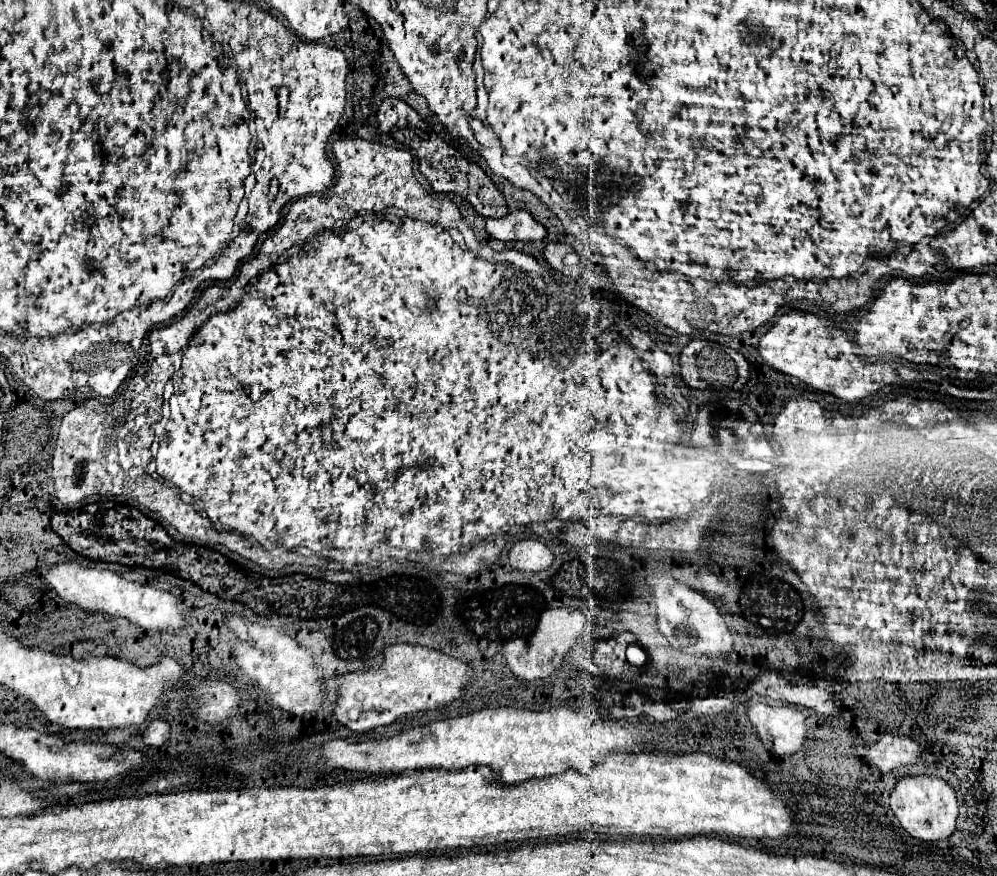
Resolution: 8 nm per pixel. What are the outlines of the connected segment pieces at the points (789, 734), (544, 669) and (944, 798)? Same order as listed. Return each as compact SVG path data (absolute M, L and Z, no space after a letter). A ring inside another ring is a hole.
M755 705L749 711L767 751L785 757L801 751L805 741L805 717L789 705Z
M545 609L539 617L539 625L535 633L527 641L507 641L505 645L505 659L511 671L521 679L545 679L551 677L559 665L565 661L569 649L581 639L585 633L589 619L583 611L577 609Z
M903 777L897 781L891 793L891 811L899 819L901 827L913 837L949 837L955 829L957 819L957 797L955 791L937 777Z

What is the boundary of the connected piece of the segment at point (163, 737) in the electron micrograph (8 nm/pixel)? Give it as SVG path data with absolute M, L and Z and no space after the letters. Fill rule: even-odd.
M155 719L143 735L143 743L147 747L161 747L169 739L169 723L165 719Z

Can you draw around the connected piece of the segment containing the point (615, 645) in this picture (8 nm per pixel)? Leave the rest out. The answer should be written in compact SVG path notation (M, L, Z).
M621 633L619 641L617 639L595 641L595 647L593 647L593 653L591 653L593 661L603 667L603 671L609 679L623 679L625 677L623 675L625 665L627 665L625 649L631 643L637 643L635 635L631 635L631 633Z

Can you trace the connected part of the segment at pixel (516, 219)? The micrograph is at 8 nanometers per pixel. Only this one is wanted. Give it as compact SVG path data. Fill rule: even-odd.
M511 211L505 219L487 219L487 233L499 241L543 241L547 231L529 211Z

